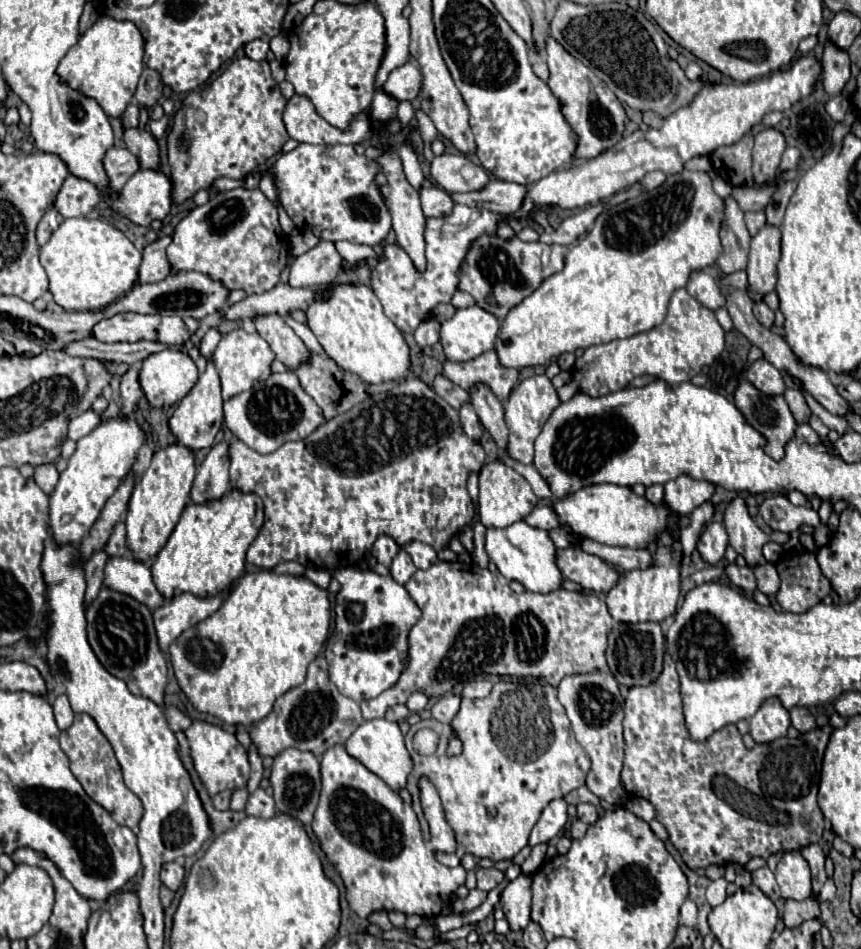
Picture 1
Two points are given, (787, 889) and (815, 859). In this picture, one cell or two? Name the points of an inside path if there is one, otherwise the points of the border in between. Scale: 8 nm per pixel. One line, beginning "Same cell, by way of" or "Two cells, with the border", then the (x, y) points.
Two cells, with the border (800, 852), (801, 856), (803, 856), (803, 858), (805, 858), (805, 860), (807, 861), (807, 864), (809, 864), (809, 868), (812, 872), (811, 897)

